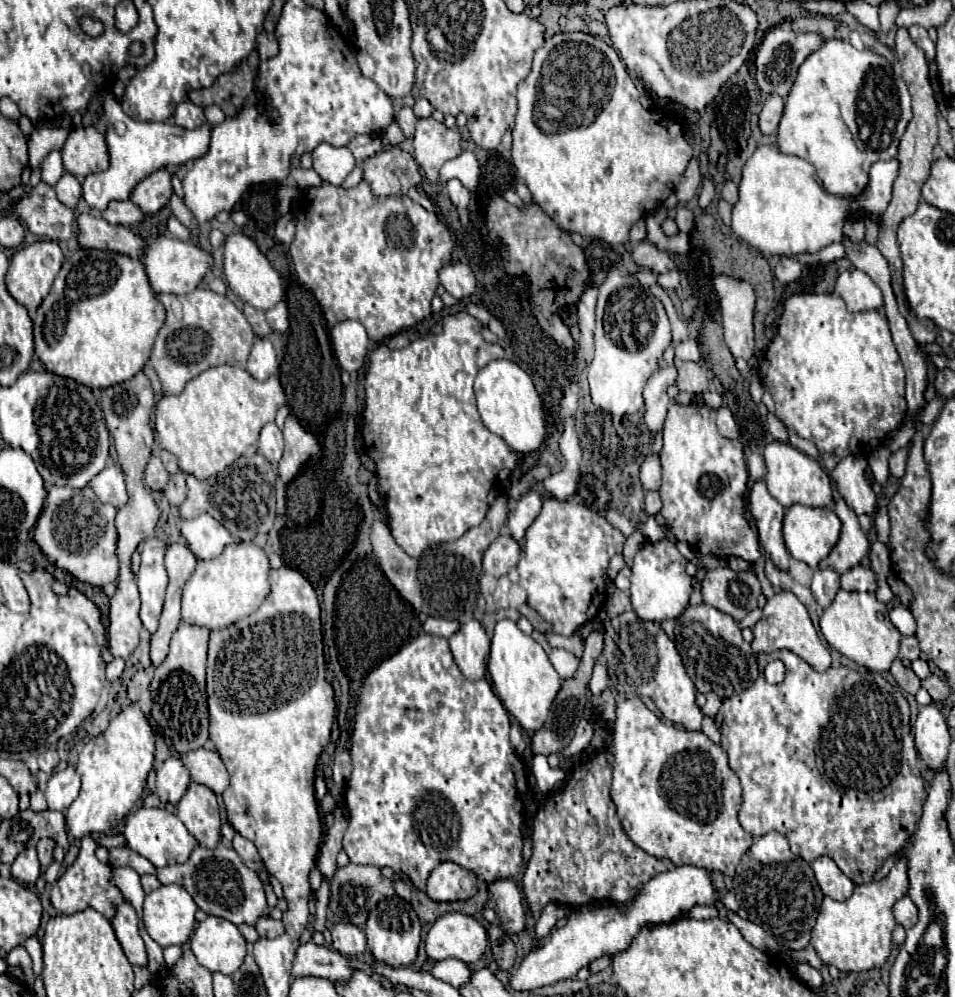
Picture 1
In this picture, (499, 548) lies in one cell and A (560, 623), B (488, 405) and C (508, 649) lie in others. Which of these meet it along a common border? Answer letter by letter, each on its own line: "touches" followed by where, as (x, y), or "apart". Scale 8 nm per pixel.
A: touches (520, 552)
B: apart
C: apart

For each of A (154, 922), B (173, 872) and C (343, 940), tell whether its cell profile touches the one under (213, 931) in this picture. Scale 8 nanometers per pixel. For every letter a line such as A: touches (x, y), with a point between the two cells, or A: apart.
A: touches (192, 932)
B: touches (224, 918)
C: apart

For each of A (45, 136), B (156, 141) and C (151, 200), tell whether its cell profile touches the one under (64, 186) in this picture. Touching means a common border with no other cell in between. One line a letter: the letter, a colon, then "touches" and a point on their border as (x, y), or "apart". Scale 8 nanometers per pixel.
A: apart
B: touches (81, 187)
C: apart

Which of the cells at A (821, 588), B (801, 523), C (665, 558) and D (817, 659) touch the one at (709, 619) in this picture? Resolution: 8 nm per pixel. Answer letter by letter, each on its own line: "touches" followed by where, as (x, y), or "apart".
A: apart
B: apart
C: touches (675, 618)
D: touches (752, 650)

